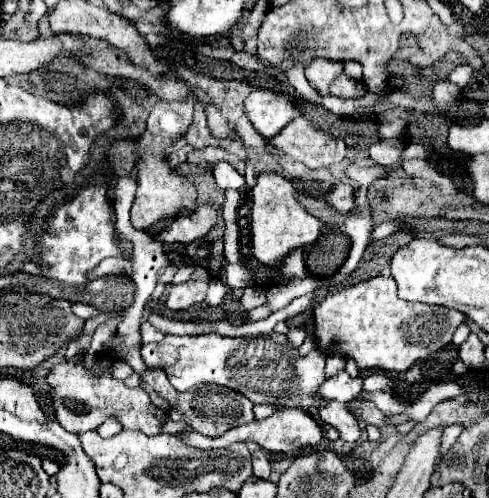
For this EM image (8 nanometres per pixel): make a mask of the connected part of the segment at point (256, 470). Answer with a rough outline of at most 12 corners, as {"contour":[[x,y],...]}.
{"contour":[[253,452],[253,474],[263,480],[271,474],[269,452]]}

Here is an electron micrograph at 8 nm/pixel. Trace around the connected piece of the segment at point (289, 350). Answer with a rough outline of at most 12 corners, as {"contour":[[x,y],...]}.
{"contour":[[285,334],[165,336],[147,368],[185,392],[213,382],[319,416],[325,354]]}

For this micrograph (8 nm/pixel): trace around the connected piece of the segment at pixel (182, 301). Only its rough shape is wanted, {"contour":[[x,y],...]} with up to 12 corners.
{"contour":[[209,280],[169,288],[167,306],[187,310],[205,300]]}

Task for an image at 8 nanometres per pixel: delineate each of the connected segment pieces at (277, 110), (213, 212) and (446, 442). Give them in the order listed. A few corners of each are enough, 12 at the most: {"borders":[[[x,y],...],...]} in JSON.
{"borders":[[[253,90],[245,112],[267,140],[293,118],[301,98]],[[199,206],[177,218],[171,242],[203,240],[217,224],[217,206]],[[447,426],[439,446],[439,460],[455,444],[463,426]]]}

